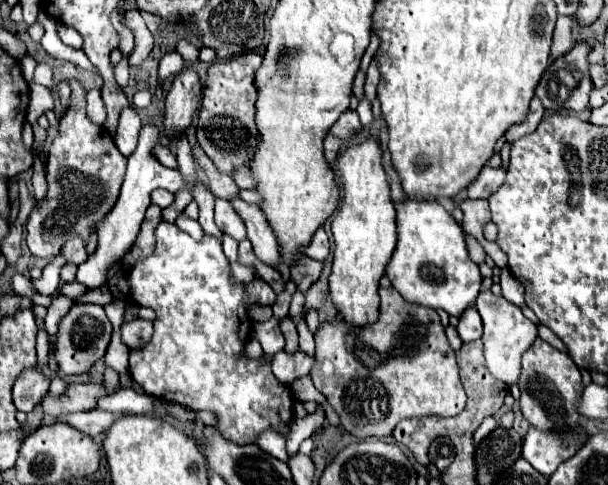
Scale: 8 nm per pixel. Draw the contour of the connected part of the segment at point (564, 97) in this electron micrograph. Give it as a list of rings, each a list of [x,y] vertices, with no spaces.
[[[576,43],[566,55],[558,57],[554,63],[548,65],[548,69],[544,71],[540,85],[536,87],[536,97],[540,97],[542,105],[550,111],[558,111],[558,109],[570,109],[570,111],[582,111],[588,105],[588,95],[592,91],[592,79],[590,79],[590,63],[588,63],[588,53],[590,47],[586,43]]]

